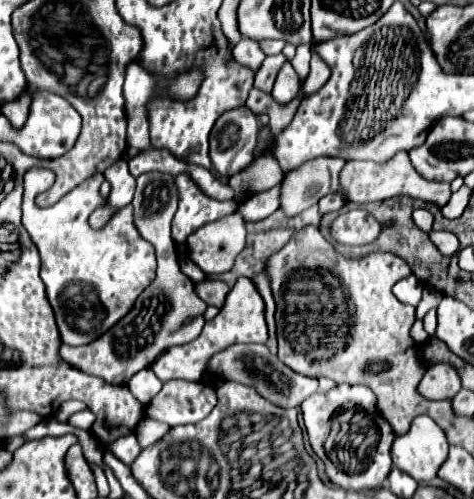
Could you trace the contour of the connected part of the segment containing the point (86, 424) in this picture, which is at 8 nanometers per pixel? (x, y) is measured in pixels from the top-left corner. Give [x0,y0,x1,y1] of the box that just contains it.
[69,410,95,430]

